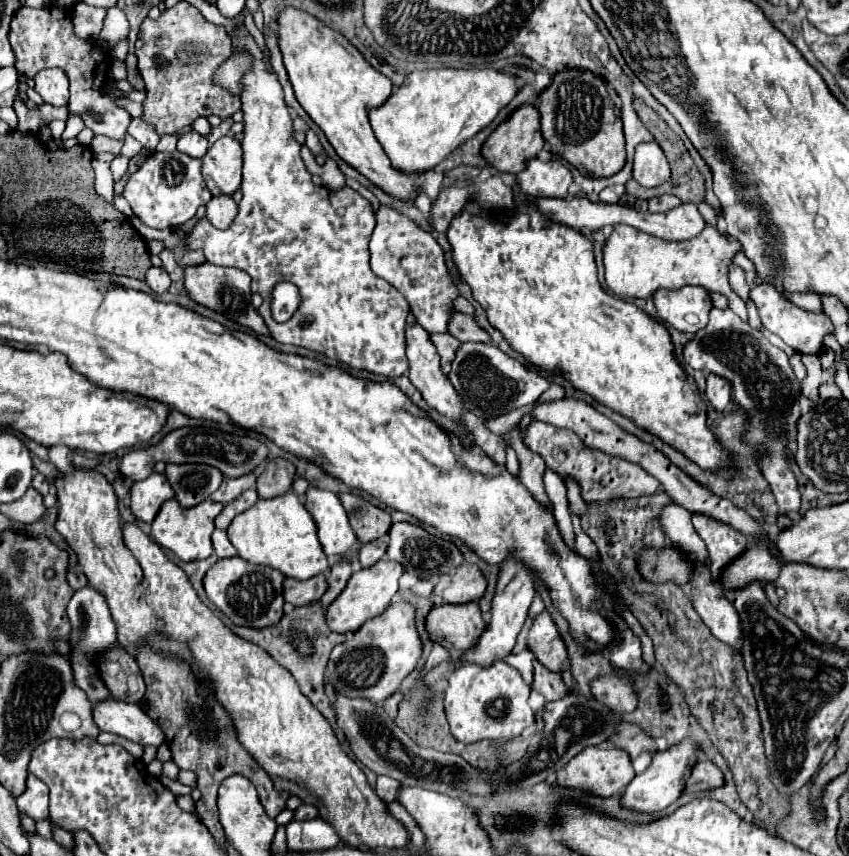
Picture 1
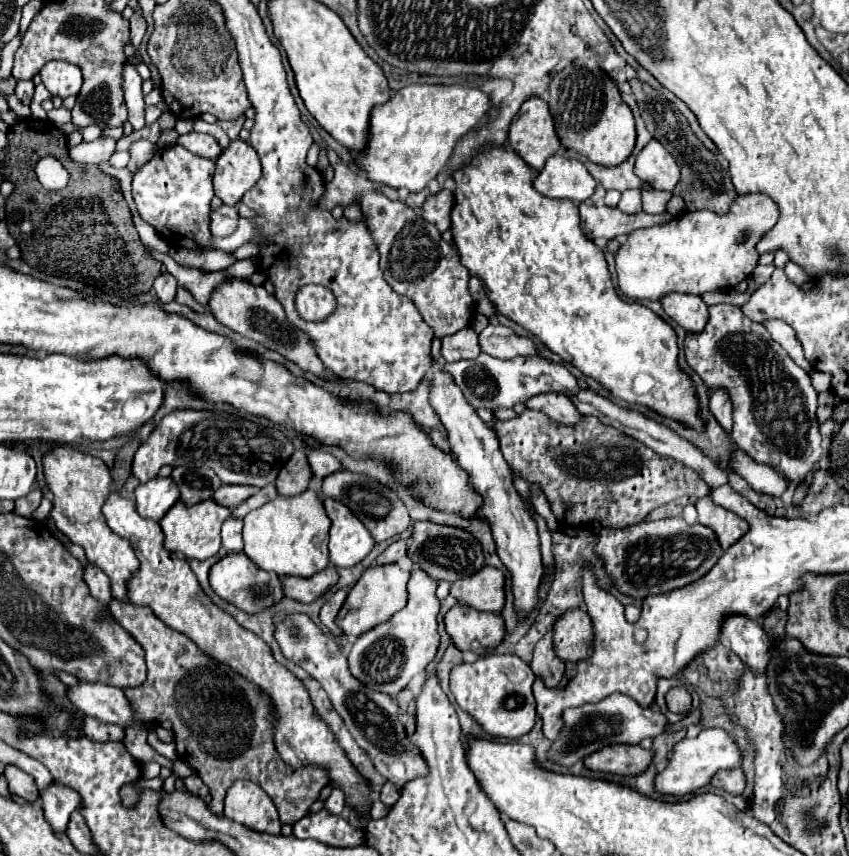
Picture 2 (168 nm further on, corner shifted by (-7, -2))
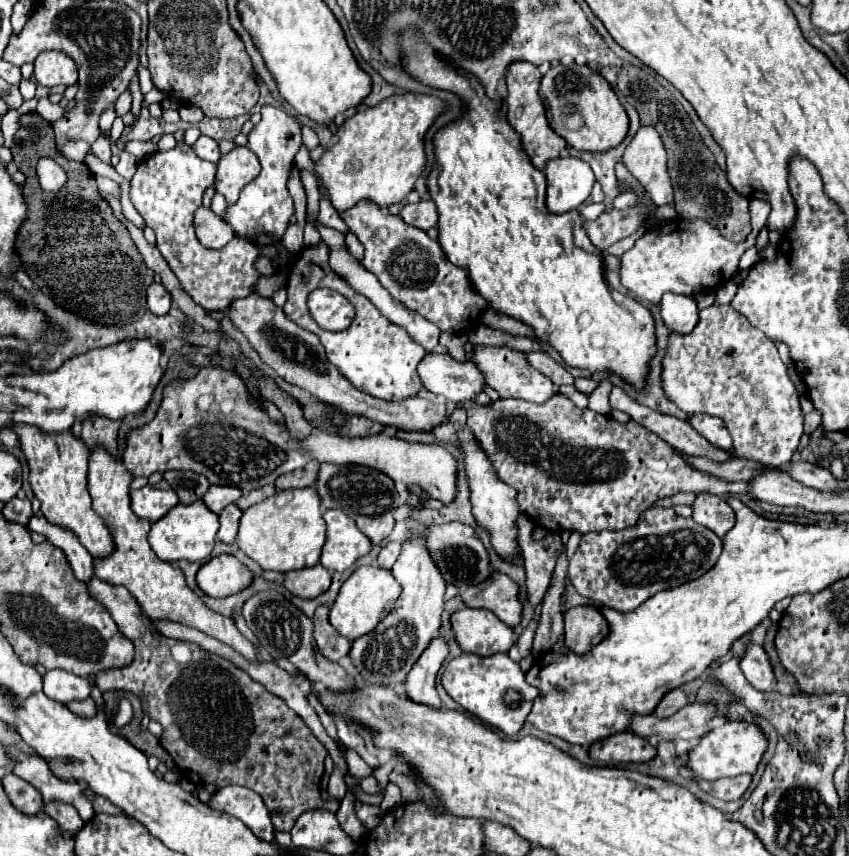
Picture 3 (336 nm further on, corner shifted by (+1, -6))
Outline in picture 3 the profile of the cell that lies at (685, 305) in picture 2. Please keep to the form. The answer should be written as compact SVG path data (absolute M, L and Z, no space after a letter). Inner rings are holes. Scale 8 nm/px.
M666 293L660 301L660 315L674 333L690 333L698 325L698 307L694 297Z

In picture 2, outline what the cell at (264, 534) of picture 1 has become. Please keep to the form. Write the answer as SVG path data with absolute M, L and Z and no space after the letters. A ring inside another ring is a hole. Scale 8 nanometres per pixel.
M306 489L294 497L278 495L244 517L244 553L264 571L308 577L328 565L328 531L330 519L316 491Z

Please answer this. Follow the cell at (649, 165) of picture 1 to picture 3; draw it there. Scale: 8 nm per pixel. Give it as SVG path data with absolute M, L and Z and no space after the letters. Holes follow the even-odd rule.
M642 127L622 157L626 169L644 185L656 205L672 201L672 183L668 179L668 155L654 127Z

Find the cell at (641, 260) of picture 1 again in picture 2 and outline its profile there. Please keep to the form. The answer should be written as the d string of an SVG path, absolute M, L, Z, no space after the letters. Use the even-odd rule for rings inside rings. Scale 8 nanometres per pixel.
M750 193L750 195L740 195L736 203L732 203L730 213L724 217L712 211L688 211L684 215L674 217L668 223L636 229L628 235L626 243L616 253L618 287L630 299L650 299L650 301L660 301L666 293L672 293L672 291L702 295L706 291L734 287L742 279L746 279L758 265L760 255L756 251L756 243L762 239L766 231L770 231L776 225L776 219L778 219L778 205L772 199L768 199L768 195ZM744 231L748 231L748 241L738 245L736 239Z

